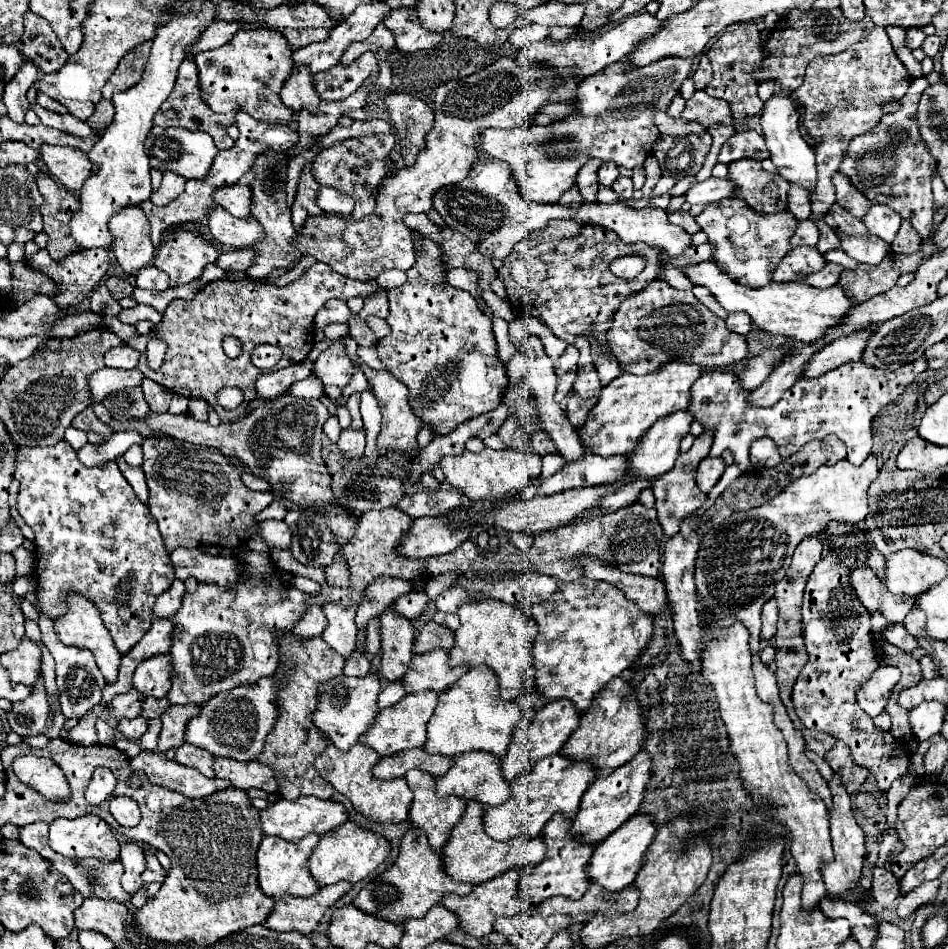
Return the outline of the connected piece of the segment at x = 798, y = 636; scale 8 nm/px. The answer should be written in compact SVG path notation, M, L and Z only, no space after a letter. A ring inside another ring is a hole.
M814 535L810 537L804 537L800 541L800 545L796 547L794 551L794 557L792 557L792 565L790 569L786 571L784 579L776 583L776 593L774 593L774 599L778 601L778 609L780 609L780 619L778 619L778 633L776 633L776 677L778 677L778 687L780 687L780 693L782 693L782 701L788 709L788 715L790 719L794 721L794 725L800 729L804 727L802 721L798 719L794 707L792 707L792 687L794 687L794 681L796 677L800 675L802 667L806 665L806 647L804 647L804 639L802 639L802 595L804 595L804 587L806 587L806 581L814 569L814 565L820 561L822 557L822 541Z

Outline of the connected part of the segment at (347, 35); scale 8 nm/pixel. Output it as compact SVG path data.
M384 1L362 3L362 7L358 7L350 15L350 19L346 19L346 23L338 23L338 27L330 29L328 39L310 43L300 51L294 51L294 68L308 65L312 75L316 75L318 71L326 71L330 65L340 61L342 53L348 49L350 43L370 37L374 27L388 13L390 13L390 7Z

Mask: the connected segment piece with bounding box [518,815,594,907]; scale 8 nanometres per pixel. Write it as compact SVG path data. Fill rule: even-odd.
M554 815L544 825L544 829L542 829L542 839L546 843L544 861L535 867L526 869L526 873L522 873L520 881L518 881L518 887L520 887L518 897L526 907L532 907L532 905L536 907L538 903L542 903L550 897L558 897L558 895L576 901L590 887L590 881L584 875L584 867L592 857L594 845L584 845L584 843L578 843L576 839L572 839L572 835L568 833L570 825L572 825L572 821L566 819L564 815Z

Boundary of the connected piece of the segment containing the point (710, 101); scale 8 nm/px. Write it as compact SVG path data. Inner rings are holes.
M696 91L690 101L686 101L686 109L682 113L684 119L702 123L704 127L710 127L714 123L722 123L722 119L728 115L728 103L716 97L710 97L706 91Z

